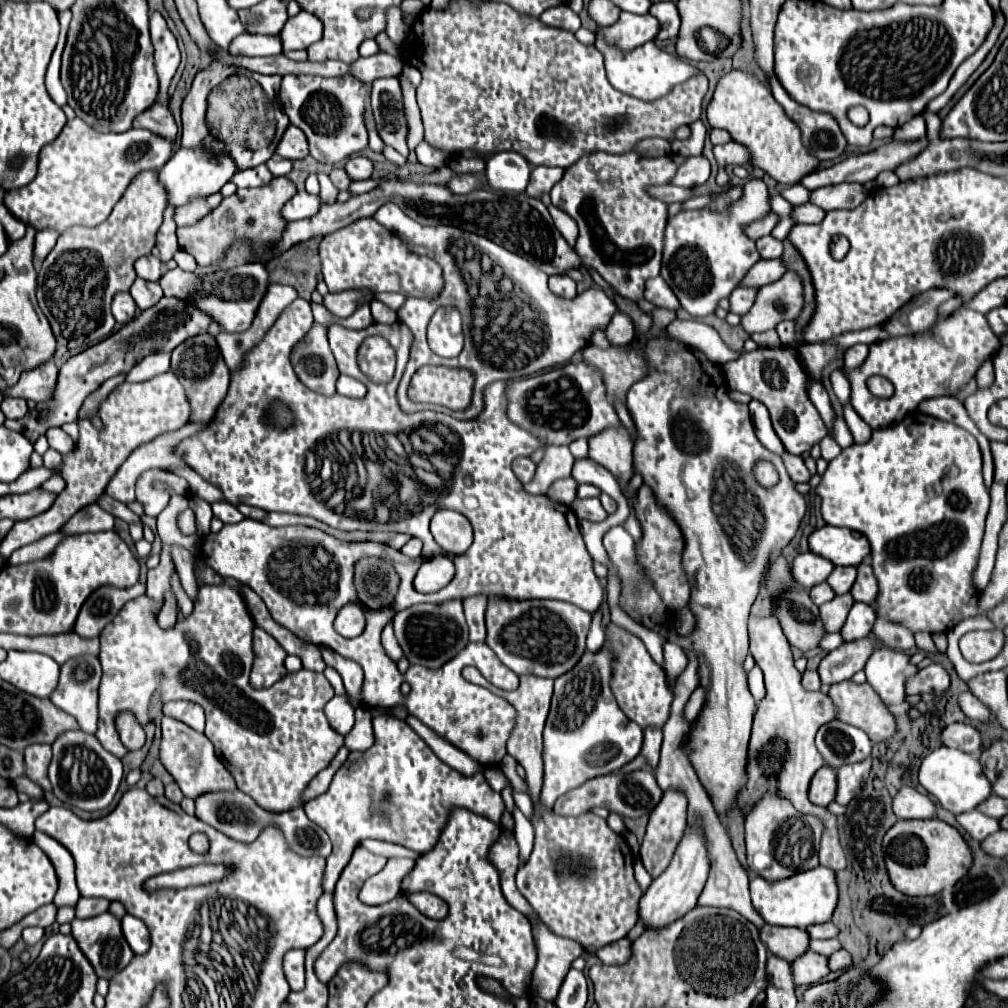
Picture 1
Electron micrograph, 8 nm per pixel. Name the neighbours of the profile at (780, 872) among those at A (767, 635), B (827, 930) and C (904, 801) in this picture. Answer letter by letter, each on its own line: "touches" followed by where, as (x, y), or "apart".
A: touches (799, 812)
B: apart
C: apart

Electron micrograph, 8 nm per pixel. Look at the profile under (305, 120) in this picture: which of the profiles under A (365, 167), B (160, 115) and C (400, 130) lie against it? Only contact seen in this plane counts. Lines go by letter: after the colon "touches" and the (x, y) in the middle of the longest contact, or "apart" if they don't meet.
A: touches (350, 156)
B: apart
C: touches (370, 94)

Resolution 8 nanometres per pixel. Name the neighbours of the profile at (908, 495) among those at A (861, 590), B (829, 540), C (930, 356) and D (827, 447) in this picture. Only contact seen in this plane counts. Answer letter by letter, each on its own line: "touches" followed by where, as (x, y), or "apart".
A: touches (875, 578)
B: touches (857, 532)
C: touches (895, 422)
D: touches (836, 456)

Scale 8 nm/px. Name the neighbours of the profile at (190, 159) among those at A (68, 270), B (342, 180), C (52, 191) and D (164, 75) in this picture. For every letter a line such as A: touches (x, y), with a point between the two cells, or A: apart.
A: touches (163, 187)
B: apart
C: touches (165, 163)
D: apart

